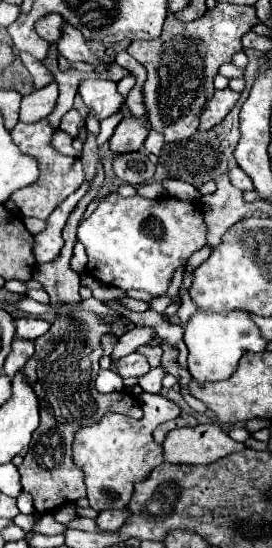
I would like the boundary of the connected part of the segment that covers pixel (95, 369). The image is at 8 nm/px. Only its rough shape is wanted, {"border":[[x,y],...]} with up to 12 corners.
{"border":[[57,311],[21,373],[41,423],[19,465],[37,513],[87,497],[71,451],[107,413],[141,419],[129,393],[95,389],[95,313]]}

